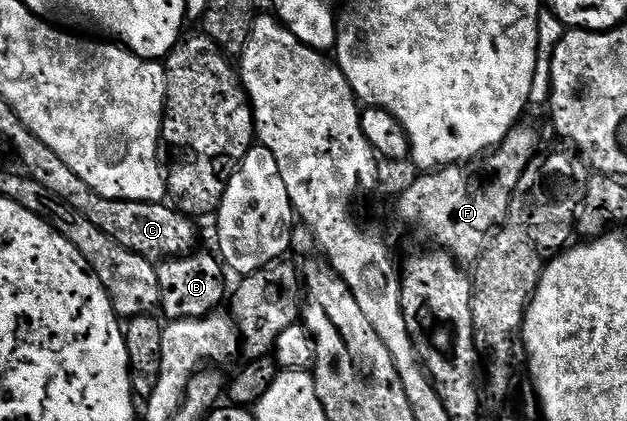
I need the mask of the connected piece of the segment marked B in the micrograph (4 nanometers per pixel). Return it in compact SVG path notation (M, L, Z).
M200 252L173 255L156 265L160 288L159 312L168 321L181 321L187 317L206 317L223 306L220 304L224 301L225 266L215 252L212 252L213 254Z

